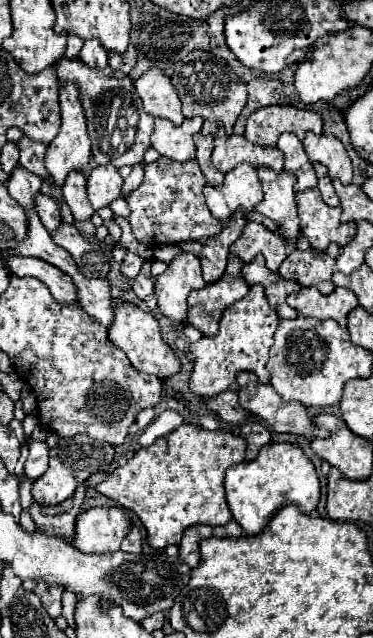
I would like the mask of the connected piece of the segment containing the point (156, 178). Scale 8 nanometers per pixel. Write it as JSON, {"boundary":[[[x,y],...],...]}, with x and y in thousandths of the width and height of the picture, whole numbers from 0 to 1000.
{"boundary":[[[429,246],[402,259],[386,255],[386,284],[375,287],[370,296],[359,296],[338,309],[338,318],[354,331],[343,340],[343,350],[354,356],[359,371],[375,381],[424,387],[445,381],[466,384],[504,375],[547,375],[595,362],[601,350],[568,340],[563,328],[552,324],[552,315],[542,306],[547,290],[552,290],[552,281],[525,249],[477,255],[450,246]]]}

